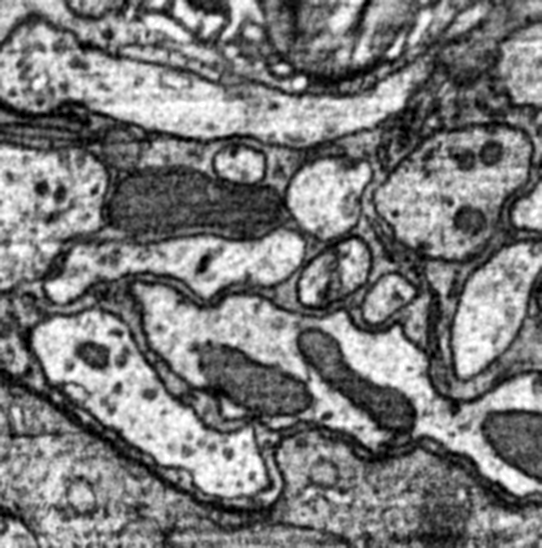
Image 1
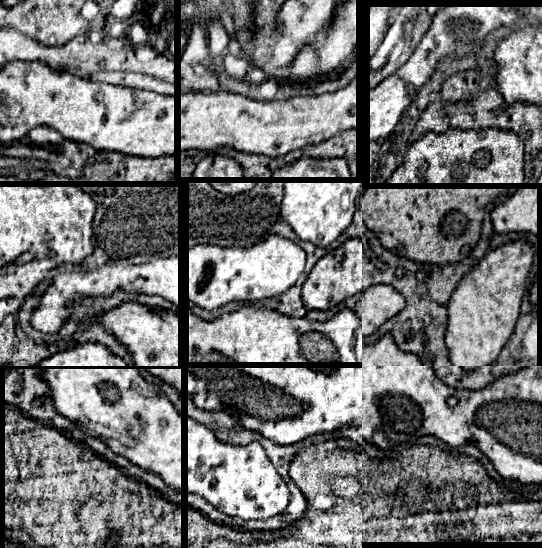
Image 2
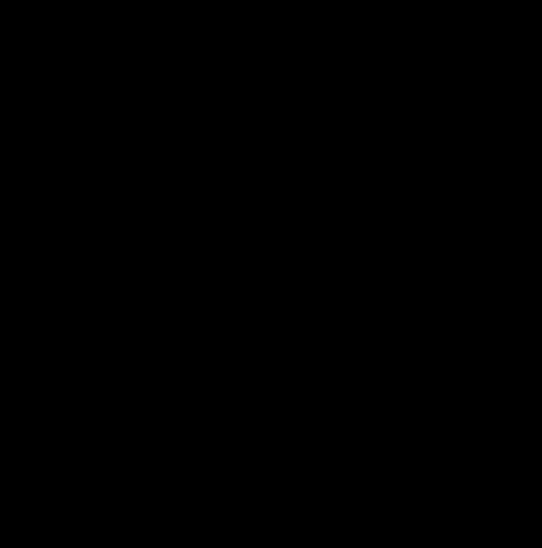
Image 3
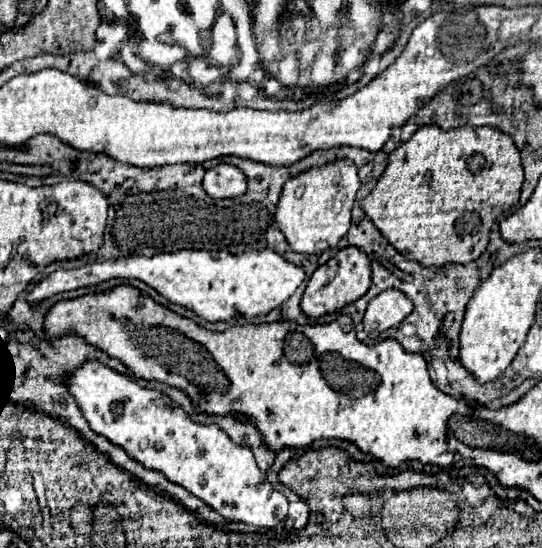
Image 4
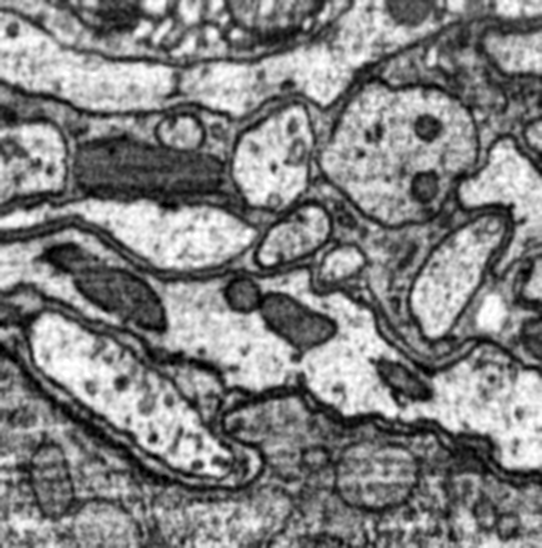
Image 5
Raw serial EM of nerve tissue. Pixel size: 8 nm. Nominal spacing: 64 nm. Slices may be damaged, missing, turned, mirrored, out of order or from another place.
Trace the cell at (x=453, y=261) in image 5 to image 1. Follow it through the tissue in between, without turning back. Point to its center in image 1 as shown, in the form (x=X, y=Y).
(x=494, y=303)

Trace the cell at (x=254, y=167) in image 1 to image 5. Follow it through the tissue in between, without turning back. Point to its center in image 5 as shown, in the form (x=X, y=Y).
(x=179, y=132)

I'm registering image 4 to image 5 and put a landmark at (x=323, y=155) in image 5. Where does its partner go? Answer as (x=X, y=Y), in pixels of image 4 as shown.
(x=366, y=197)

